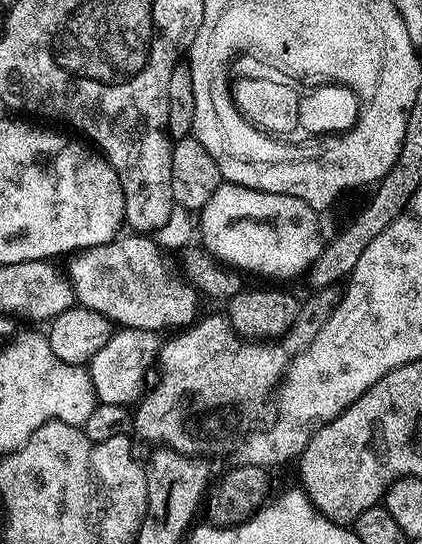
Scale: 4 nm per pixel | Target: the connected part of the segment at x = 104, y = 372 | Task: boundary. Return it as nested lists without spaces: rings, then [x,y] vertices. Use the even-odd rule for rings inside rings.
[[[125,327],[117,330],[94,353],[91,363],[87,364],[86,370],[92,379],[93,393],[97,400],[110,405],[132,405],[143,396],[146,390],[144,378],[148,375],[148,366],[158,357],[158,335],[154,331],[143,331],[133,327]],[[157,339],[157,343],[156,343]]]

